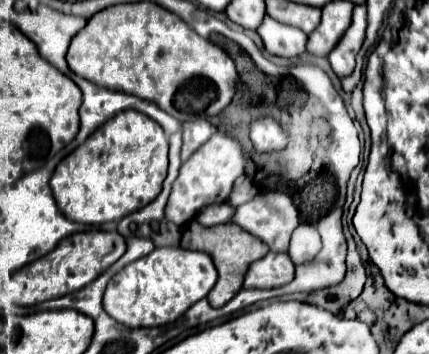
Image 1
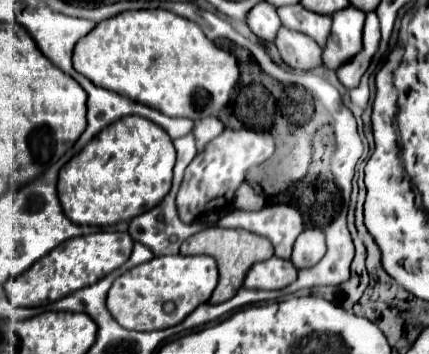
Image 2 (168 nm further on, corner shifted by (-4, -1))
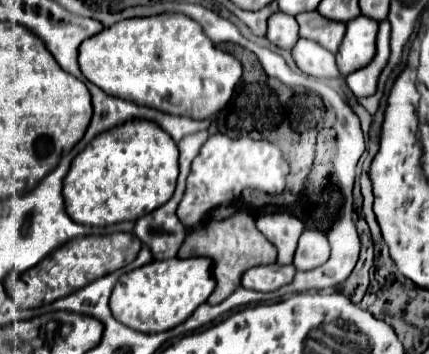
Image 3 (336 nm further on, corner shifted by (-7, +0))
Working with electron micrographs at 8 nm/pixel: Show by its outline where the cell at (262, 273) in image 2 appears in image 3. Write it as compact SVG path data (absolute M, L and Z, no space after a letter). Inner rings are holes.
M265 264L265 266L255 266L249 268L243 274L243 288L247 290L257 290L257 292L273 292L279 290L281 286L289 284L295 278L295 266L287 264L287 266L279 266L275 264Z

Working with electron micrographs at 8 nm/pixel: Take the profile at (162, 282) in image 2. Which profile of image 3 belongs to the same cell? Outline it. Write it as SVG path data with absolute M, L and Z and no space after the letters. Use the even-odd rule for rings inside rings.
M171 258L171 260L155 260L137 270L123 274L111 294L111 312L125 326L137 332L165 332L185 322L193 310L207 302L209 294L215 288L213 278L213 262L211 258Z

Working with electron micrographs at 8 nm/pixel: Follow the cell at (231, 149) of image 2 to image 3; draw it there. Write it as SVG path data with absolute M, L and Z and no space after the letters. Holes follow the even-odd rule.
M215 134L203 144L201 152L191 164L191 174L187 178L183 200L177 208L177 216L187 228L195 228L217 206L237 202L243 188L279 194L285 188L287 172L289 166L273 142L253 140L249 136L229 138L225 134Z

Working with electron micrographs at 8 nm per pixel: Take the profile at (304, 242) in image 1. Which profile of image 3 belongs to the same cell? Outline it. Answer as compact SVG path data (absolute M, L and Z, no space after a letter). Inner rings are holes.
M305 230L299 238L299 246L295 252L295 268L297 270L313 270L327 262L329 258L329 242L327 236L319 230Z

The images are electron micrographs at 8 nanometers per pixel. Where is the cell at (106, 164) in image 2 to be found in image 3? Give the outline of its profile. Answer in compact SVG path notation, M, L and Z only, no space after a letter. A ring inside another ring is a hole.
M135 118L127 120L125 124L119 124L91 140L91 144L77 154L77 158L71 162L71 168L63 180L63 196L65 196L65 208L67 214L87 226L109 226L125 220L137 220L155 208L163 206L175 190L177 182L177 144L171 140L171 136L159 128L151 120Z

